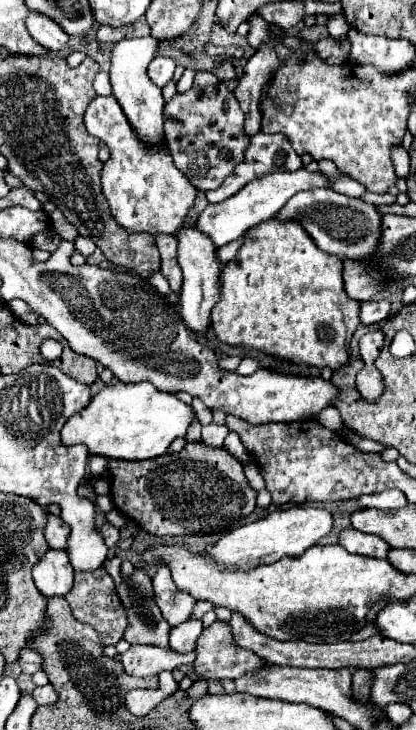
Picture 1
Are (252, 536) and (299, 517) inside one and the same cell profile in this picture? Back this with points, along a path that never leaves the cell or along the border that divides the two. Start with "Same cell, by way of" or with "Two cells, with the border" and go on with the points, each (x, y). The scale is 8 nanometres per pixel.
Same cell, by way of (275, 530)

